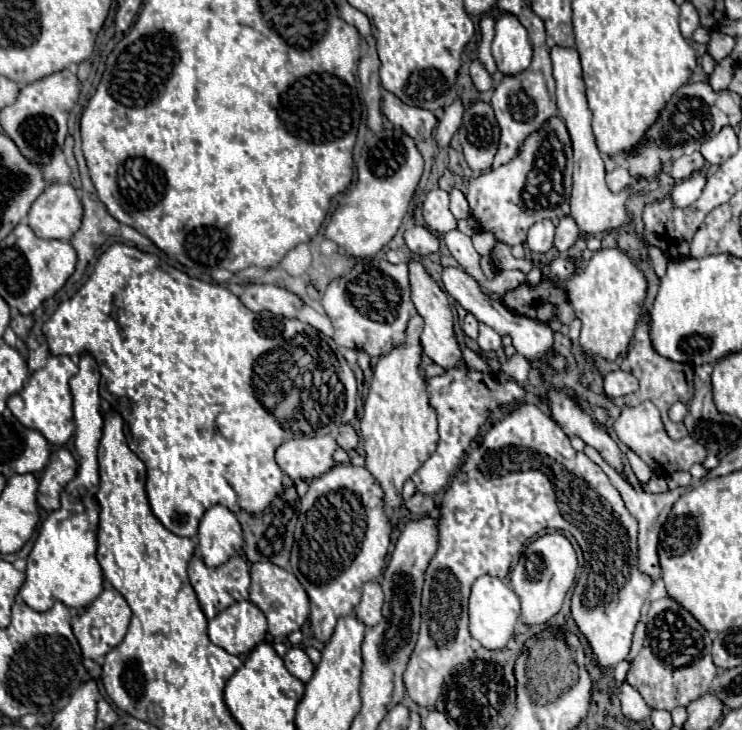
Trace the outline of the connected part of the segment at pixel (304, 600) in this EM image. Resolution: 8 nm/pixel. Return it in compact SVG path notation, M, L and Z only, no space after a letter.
M271 562L251 564L249 600L265 614L265 618L269 622L269 634L271 636L287 636L295 630L301 630L301 626L309 618L309 596L303 590L301 582L295 578L293 572L283 570Z

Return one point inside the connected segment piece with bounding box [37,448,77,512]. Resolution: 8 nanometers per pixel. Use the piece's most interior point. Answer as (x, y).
(62, 467)

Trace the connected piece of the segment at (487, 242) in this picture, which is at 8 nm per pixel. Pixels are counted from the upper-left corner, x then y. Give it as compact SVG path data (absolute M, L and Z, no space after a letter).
M481 230L473 236L473 246L481 256L489 256L495 244L497 244L497 238L493 238L493 234L489 234L489 232Z

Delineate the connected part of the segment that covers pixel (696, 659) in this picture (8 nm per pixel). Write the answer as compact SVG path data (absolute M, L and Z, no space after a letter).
M665 596L651 602L643 650L631 660L625 682L643 696L647 706L671 712L675 706L687 706L705 694L715 674L717 666L711 660L709 632L673 598Z

